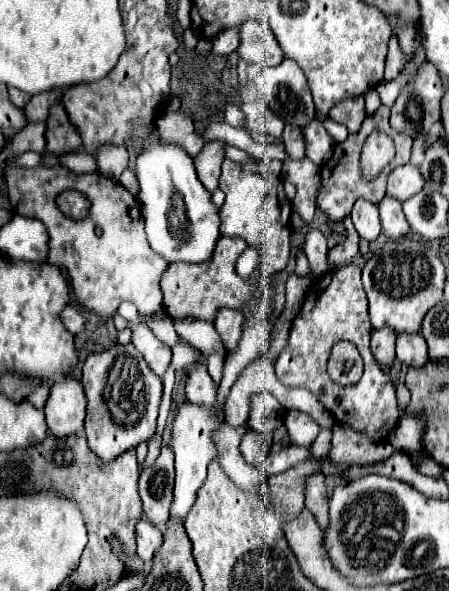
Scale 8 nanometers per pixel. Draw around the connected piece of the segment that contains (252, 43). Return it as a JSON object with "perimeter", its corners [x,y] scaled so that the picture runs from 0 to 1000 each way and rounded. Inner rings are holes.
{"perimeter":[[[552,32],[535,46],[535,63],[539,63],[539,73],[530,80],[530,93],[548,107],[570,107],[570,110],[628,107],[633,90],[624,90],[624,76],[619,76],[606,49],[592,39],[575,39],[570,32]]]}

